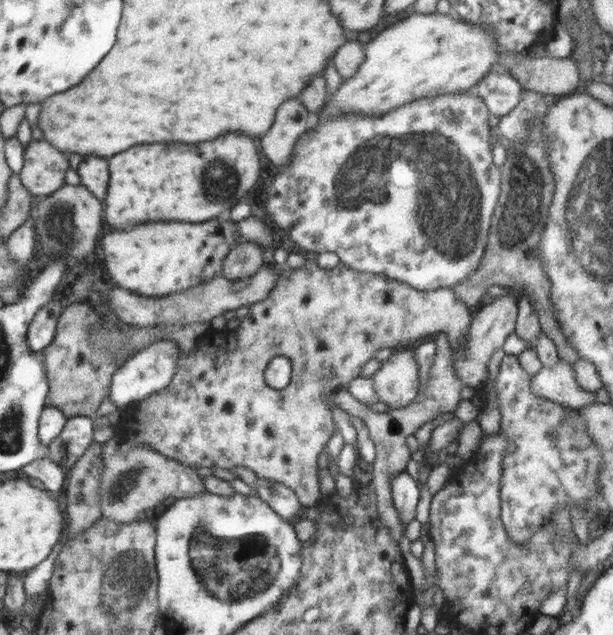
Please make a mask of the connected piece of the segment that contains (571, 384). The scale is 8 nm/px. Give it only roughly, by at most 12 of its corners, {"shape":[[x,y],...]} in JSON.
{"shape":[[557,359],[532,376],[540,398],[577,410],[595,400],[571,363]]}

